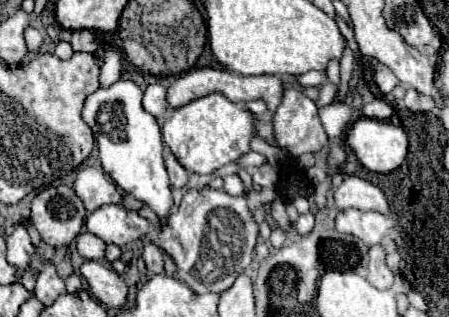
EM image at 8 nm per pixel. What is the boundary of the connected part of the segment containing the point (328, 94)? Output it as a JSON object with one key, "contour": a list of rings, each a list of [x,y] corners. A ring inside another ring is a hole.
{"contour":[[[325,83],[320,86],[320,93],[318,99],[315,101],[318,108],[324,107],[326,105],[331,104],[331,100],[333,99],[336,92],[336,85],[331,83]]]}

